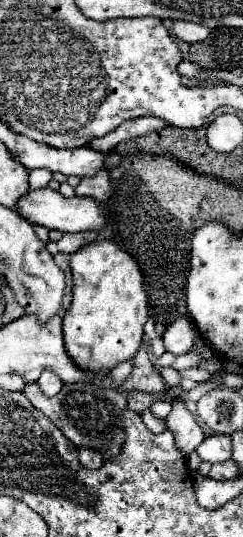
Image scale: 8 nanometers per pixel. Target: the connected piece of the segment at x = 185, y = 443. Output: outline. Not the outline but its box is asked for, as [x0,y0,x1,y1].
[167,399,205,455]

